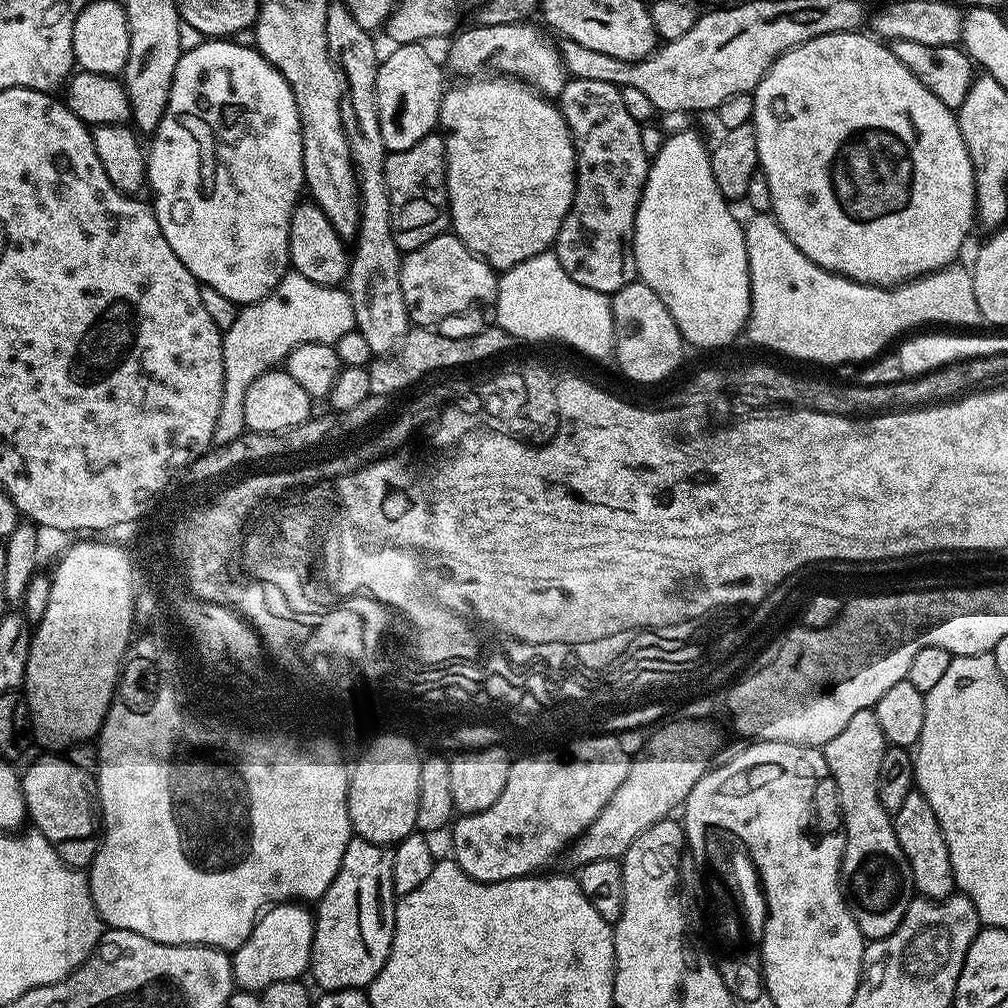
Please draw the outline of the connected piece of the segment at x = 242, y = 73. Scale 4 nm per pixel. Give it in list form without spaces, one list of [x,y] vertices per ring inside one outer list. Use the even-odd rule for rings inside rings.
[[[208,38],[204,44],[196,44],[192,49],[181,51],[180,61],[174,70],[174,82],[170,86],[170,102],[162,114],[162,122],[158,122],[156,131],[151,133],[149,143],[146,148],[146,159],[148,161],[148,174],[146,177],[147,187],[152,188],[151,207],[156,213],[156,221],[166,238],[170,242],[170,250],[178,254],[178,258],[190,270],[190,274],[201,285],[218,290],[218,294],[223,294],[230,298],[237,306],[253,304],[274,286],[289,271],[288,262],[288,223],[292,217],[292,212],[296,209],[298,201],[301,199],[300,191],[305,191],[304,183],[304,159],[302,158],[302,134],[300,133],[300,119],[298,118],[298,106],[294,102],[294,94],[282,78],[282,74],[268,61],[255,47],[247,48],[236,44],[232,38]]]

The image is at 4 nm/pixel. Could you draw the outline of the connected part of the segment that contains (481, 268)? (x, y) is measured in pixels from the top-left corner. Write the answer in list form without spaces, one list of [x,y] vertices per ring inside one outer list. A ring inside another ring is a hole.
[[[441,234],[421,248],[403,253],[400,281],[409,321],[416,326],[440,326],[443,320],[475,304],[495,301],[498,276],[481,256],[473,254],[455,234]]]

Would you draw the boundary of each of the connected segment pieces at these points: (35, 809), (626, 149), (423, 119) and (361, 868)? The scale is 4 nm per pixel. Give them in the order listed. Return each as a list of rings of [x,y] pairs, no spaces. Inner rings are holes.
[[[67,758],[60,760],[40,760],[28,769],[23,769],[20,782],[24,791],[24,807],[29,821],[33,820],[35,831],[56,845],[56,853],[70,868],[84,870],[92,863],[98,847],[98,833],[102,828],[102,813],[98,799],[98,789],[92,772],[74,766]]]
[[[569,79],[558,107],[576,151],[576,189],[554,251],[562,270],[578,286],[611,294],[637,279],[632,231],[650,167],[650,158],[642,150],[642,124],[627,112],[621,89],[610,82]]]
[[[423,43],[419,44],[402,44],[393,47],[392,53],[388,57],[383,57],[380,60],[380,69],[378,70],[378,78],[376,79],[376,101],[378,102],[378,126],[382,130],[382,142],[387,146],[389,152],[397,152],[398,150],[410,150],[410,146],[414,146],[414,142],[418,142],[422,138],[433,135],[434,129],[437,127],[440,118],[440,99],[445,94],[446,83],[444,84],[445,73],[442,71],[440,73],[440,68],[436,65],[436,60],[427,52],[425,45]]]
[[[359,838],[349,840],[334,882],[330,882],[326,894],[315,905],[310,976],[316,979],[318,987],[324,988],[320,990],[325,993],[367,989],[390,954],[398,899],[392,891],[392,853],[393,849],[383,844]]]

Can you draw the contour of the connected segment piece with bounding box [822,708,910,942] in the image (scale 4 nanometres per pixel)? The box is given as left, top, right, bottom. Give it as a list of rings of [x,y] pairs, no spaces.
[[[873,709],[858,710],[846,730],[838,734],[838,738],[830,738],[822,751],[828,763],[828,776],[836,783],[836,792],[840,795],[840,812],[844,815],[844,857],[840,863],[840,882],[846,893],[846,903],[858,930],[863,934],[865,941],[881,940],[902,922],[910,903],[910,873],[908,861],[902,846],[896,837],[892,825],[893,817],[883,808],[879,801],[879,771],[882,765],[882,756],[886,749],[886,741],[882,734],[882,726],[878,726],[878,718]]]

